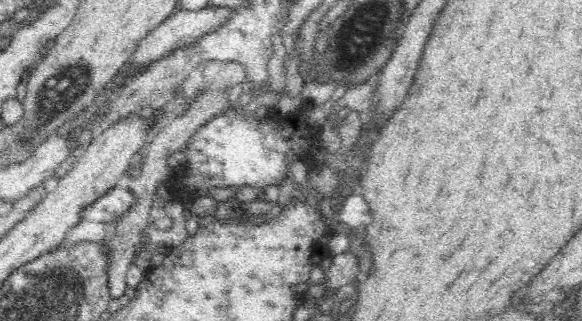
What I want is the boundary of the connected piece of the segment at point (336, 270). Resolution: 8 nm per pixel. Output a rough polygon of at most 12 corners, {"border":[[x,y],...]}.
{"border":[[351,250],[337,256],[324,272],[325,291],[360,278],[359,260]]}

